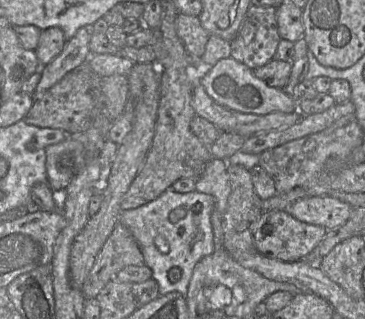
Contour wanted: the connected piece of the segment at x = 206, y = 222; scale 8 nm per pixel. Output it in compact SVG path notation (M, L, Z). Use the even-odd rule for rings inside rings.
M171 187L157 199L135 209L121 211L119 222L128 228L137 241L144 263L153 272L160 295L178 292L185 296L195 265L215 250L211 215L215 206L212 195L196 190L177 193ZM162 236L168 244L168 252L161 252L155 239Z

